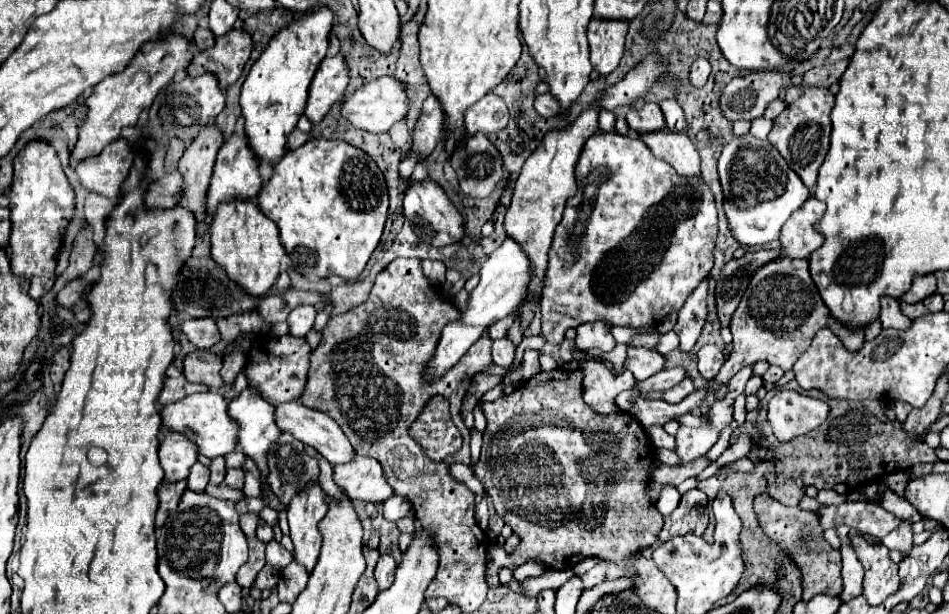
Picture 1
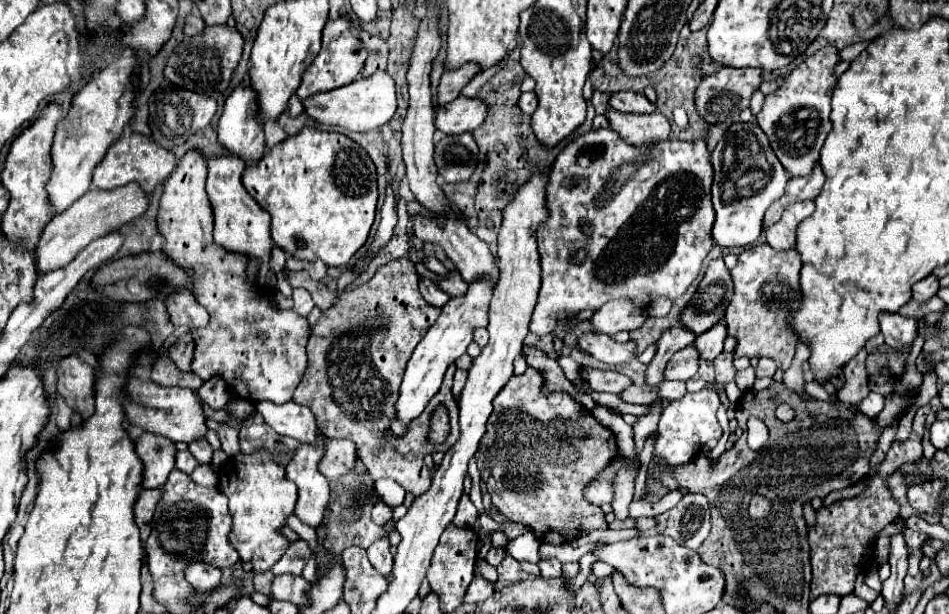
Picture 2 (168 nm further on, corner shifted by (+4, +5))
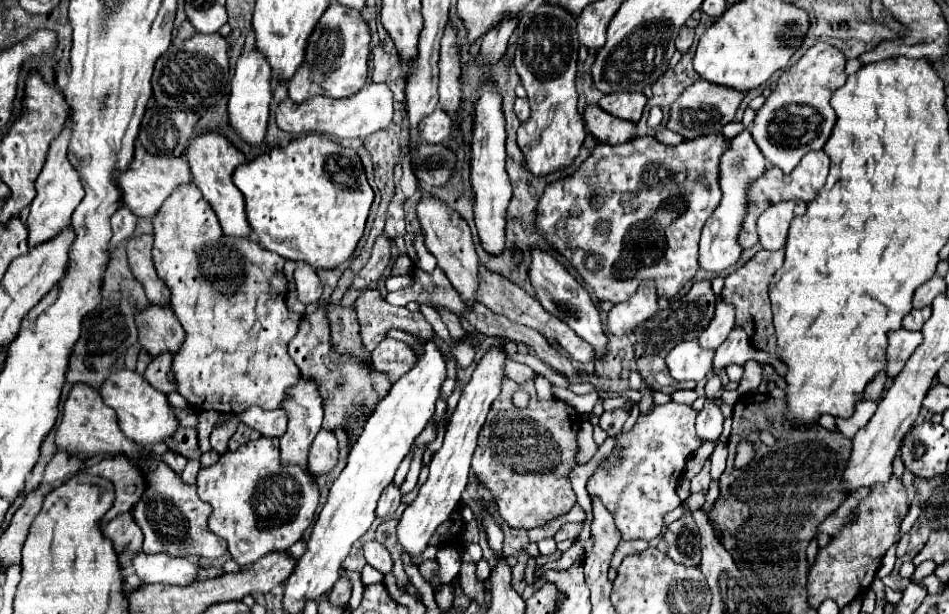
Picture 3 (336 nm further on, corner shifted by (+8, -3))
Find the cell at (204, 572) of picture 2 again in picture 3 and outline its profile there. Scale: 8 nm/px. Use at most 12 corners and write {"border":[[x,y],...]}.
{"border":[[169,555],[133,559],[145,583],[191,585],[199,581],[199,565]]}

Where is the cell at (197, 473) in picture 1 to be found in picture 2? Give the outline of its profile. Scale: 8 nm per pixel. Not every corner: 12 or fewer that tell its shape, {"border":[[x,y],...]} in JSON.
{"border":[[177,451],[175,467],[191,473],[197,467],[189,451]]}

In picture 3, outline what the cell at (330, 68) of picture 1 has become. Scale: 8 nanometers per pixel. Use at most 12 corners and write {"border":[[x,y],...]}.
{"border":[[333,3],[287,83],[303,103],[355,95],[367,79],[369,27]]}

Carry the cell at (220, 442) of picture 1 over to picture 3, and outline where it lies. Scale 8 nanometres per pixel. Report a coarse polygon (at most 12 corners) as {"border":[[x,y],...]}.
{"border":[[137,371],[101,387],[119,427],[141,447],[179,429],[167,395]]}

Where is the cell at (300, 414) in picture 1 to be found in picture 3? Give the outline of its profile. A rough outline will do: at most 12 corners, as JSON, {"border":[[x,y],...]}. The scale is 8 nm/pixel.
{"border":[[251,407],[241,421],[265,437],[279,439],[287,429],[283,409]]}

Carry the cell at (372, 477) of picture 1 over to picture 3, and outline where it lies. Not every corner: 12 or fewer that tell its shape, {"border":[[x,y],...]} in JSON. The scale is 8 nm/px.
{"border":[[321,429],[309,451],[311,475],[337,465],[335,435]]}

